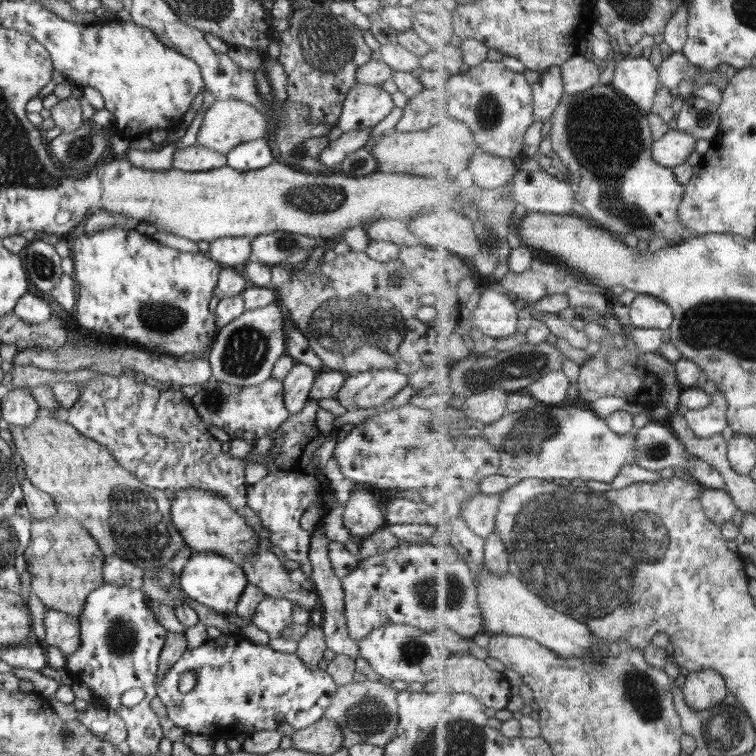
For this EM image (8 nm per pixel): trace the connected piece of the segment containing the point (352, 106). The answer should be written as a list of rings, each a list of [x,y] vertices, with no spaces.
[[[358,82],[347,92],[336,126],[342,133],[373,128],[392,112],[390,95],[381,86]]]

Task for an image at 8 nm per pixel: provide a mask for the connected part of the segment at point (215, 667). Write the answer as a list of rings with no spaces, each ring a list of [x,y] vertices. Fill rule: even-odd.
[[[241,634],[223,635],[221,638],[207,639],[197,648],[191,650],[186,649],[186,652],[184,652],[180,659],[165,674],[166,675],[160,679],[160,683],[158,683],[157,695],[164,703],[164,706],[166,706],[168,713],[167,716],[176,726],[178,726],[178,728],[184,728],[186,733],[198,733],[200,735],[208,735],[211,737],[236,738],[236,736],[241,734],[250,735],[252,733],[275,728],[281,728],[284,735],[291,737],[297,730],[312,726],[314,722],[320,720],[324,716],[324,711],[326,711],[326,709],[328,709],[328,705],[332,703],[332,695],[334,695],[334,693],[336,693],[336,689],[338,689],[338,686],[333,682],[330,674],[327,674],[326,671],[324,672],[324,670],[319,668],[315,671],[310,670],[310,668],[305,665],[305,662],[298,658],[296,653],[284,653],[272,649],[269,645],[254,644]],[[188,671],[192,671],[196,675],[196,684],[189,692],[181,692],[178,687],[180,686],[180,676]],[[278,714],[284,714],[283,723],[276,719]]]

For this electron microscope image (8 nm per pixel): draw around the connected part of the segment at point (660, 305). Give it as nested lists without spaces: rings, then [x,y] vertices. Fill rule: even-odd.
[[[641,293],[631,307],[631,320],[636,328],[669,328],[676,322],[676,310],[654,294]]]

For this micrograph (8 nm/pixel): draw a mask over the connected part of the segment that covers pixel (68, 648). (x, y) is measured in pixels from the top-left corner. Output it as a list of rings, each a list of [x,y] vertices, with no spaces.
[[[45,608],[43,624],[46,628],[45,646],[58,648],[65,658],[72,656],[80,644],[80,623],[77,618],[58,610]]]

